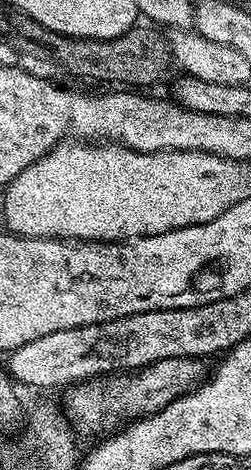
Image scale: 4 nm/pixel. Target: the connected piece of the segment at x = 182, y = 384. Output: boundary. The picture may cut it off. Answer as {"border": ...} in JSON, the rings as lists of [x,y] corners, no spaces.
{"border":[[[168,357],[167,360],[151,362],[137,371],[99,376],[76,383],[64,393],[70,415],[67,416],[75,426],[77,424],[76,429],[80,433],[95,434],[99,430],[109,429],[112,431],[123,423],[157,414],[167,404],[196,389],[206,377],[205,365],[200,358]]]}

